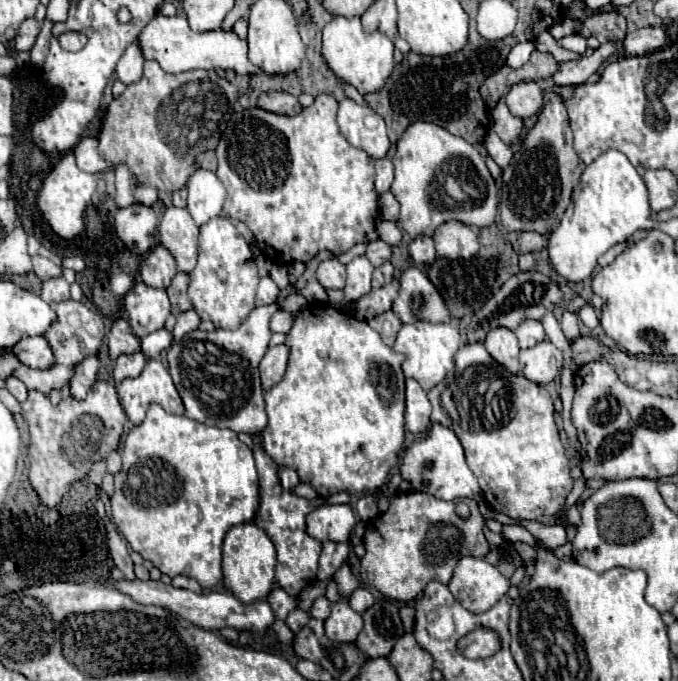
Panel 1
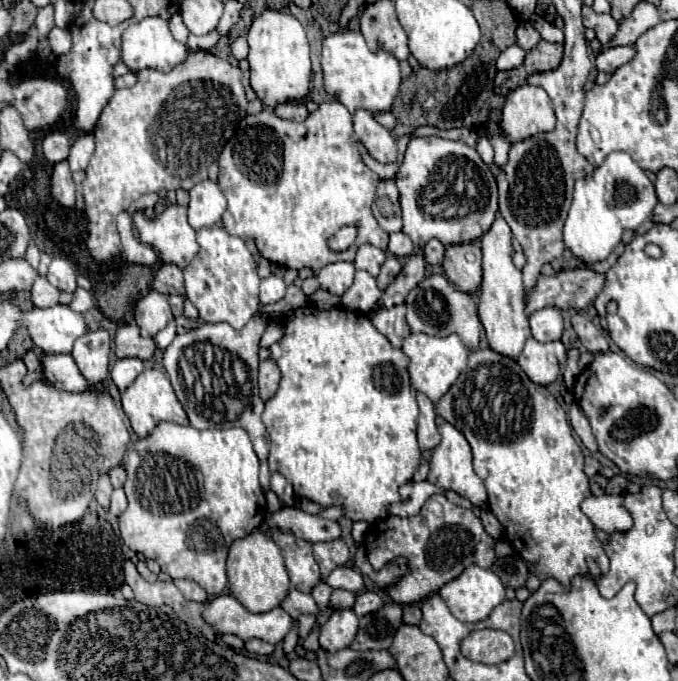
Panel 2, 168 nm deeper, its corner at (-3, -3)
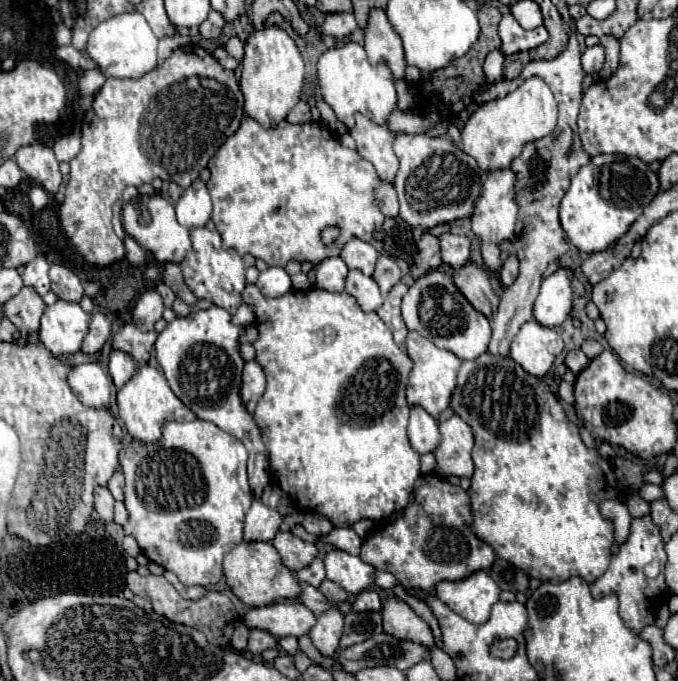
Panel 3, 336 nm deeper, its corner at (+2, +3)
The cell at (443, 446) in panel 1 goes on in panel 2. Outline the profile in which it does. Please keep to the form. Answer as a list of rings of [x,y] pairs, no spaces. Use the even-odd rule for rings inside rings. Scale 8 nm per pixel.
[[[443,423],[439,427],[439,433],[441,433],[441,443],[433,449],[433,455],[431,455],[431,461],[429,461],[431,471],[429,471],[427,481],[441,487],[441,489],[451,489],[451,491],[463,495],[475,507],[487,507],[487,491],[485,491],[483,481],[473,471],[471,447],[469,447],[467,439],[451,423]]]

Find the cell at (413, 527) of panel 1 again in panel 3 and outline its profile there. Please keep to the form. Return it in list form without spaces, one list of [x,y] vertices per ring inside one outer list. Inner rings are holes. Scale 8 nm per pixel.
[[[422,475],[416,481],[416,497],[396,521],[376,523],[376,529],[362,541],[360,557],[380,571],[394,573],[406,589],[430,591],[438,581],[464,579],[472,571],[488,571],[494,551],[470,529],[468,493],[438,475]]]

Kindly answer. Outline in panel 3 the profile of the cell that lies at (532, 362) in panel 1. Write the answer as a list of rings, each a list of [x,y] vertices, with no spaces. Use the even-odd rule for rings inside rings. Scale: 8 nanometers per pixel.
[[[532,319],[520,327],[516,339],[512,341],[510,357],[530,375],[544,377],[556,359],[552,345],[556,345],[558,339],[562,341],[554,329],[544,327]]]

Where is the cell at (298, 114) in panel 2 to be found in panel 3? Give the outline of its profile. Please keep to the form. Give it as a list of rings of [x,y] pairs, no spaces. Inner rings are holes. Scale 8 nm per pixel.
[[[298,101],[296,107],[286,117],[288,123],[308,123],[310,119],[312,119],[310,117],[310,105],[306,101]]]

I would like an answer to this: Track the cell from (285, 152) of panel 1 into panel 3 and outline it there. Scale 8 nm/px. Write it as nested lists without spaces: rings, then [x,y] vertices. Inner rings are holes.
[[[244,117],[238,131],[226,139],[208,163],[210,181],[208,191],[212,197],[212,221],[220,231],[222,243],[228,249],[236,249],[240,255],[254,255],[268,265],[284,267],[288,261],[320,263],[328,257],[336,257],[342,245],[350,239],[370,241],[372,231],[382,227],[384,215],[374,201],[380,177],[370,161],[362,159],[354,149],[346,149],[334,139],[320,123],[292,125],[280,121],[276,127],[264,129],[258,121]],[[326,227],[338,227],[338,237],[332,245],[322,243],[322,231]]]

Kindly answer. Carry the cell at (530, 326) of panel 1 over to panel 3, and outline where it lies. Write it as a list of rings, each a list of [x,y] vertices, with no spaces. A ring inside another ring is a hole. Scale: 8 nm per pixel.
[[[558,267],[550,277],[542,279],[540,293],[534,303],[534,319],[544,327],[560,327],[572,309],[572,277],[570,267]]]

